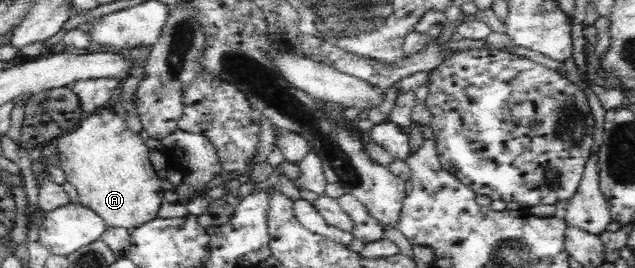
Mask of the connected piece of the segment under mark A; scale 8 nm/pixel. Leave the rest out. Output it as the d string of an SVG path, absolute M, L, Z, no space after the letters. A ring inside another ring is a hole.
M110 107L99 109L95 114L84 117L83 122L71 132L54 140L58 147L60 170L66 174L66 181L76 187L76 202L91 208L106 224L106 227L134 230L158 217L160 207L165 203L161 179L150 162L150 148L127 126L126 119L119 118Z

